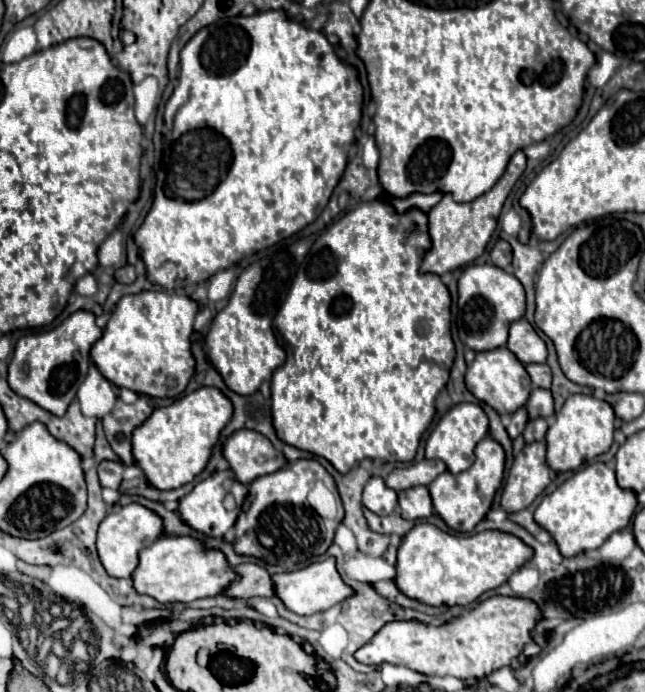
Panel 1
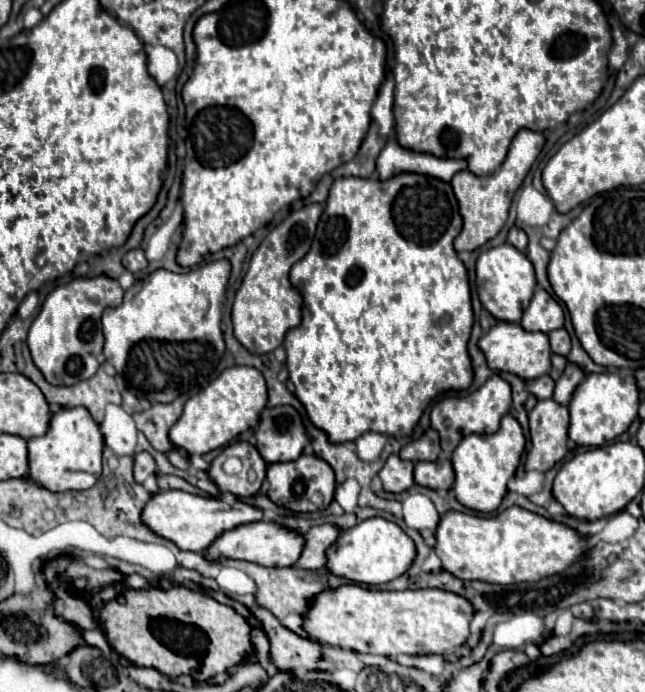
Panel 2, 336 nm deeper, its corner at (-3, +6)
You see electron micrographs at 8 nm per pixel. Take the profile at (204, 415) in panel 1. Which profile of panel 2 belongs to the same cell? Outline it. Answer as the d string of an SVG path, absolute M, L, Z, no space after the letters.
M232 366L186 402L180 420L170 430L170 440L188 454L206 454L222 448L238 434L258 426L260 412L264 410L266 402L268 386L262 372L252 366Z

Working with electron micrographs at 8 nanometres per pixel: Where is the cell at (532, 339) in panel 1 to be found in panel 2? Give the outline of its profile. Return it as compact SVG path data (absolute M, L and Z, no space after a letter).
M538 286L530 300L530 306L524 310L520 324L524 330L540 330L548 334L550 330L564 326L564 310L544 288Z

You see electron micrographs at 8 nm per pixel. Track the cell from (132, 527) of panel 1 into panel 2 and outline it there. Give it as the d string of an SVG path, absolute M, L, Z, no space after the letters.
M164 490L150 498L142 512L142 520L150 526L158 536L172 540L182 550L204 552L220 534L250 522L262 520L262 510L250 506L242 500L234 500L228 504L222 498L204 498L198 494L188 494L182 490Z

